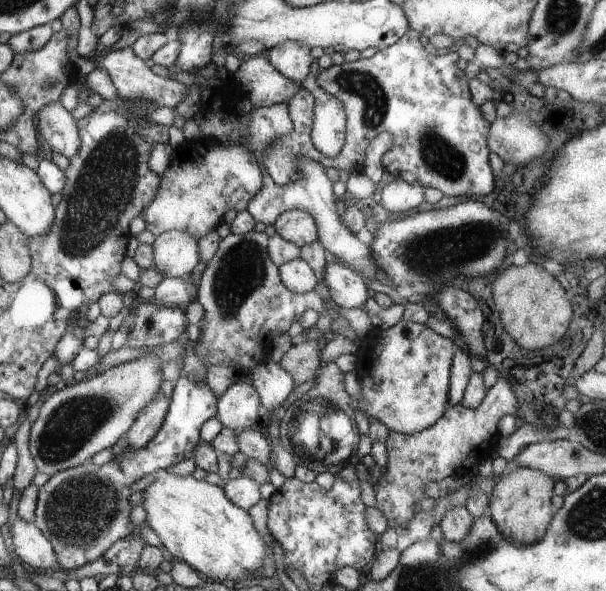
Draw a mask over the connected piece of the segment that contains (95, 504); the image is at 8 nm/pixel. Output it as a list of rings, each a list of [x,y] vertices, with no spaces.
[[[182,374],[174,383],[168,416],[148,445],[138,450],[128,446],[102,466],[90,459],[84,464],[61,470],[39,487],[34,523],[53,543],[58,568],[62,568],[64,574],[94,562],[117,540],[132,534],[131,520],[128,520],[132,512],[128,496],[132,493],[128,492],[128,484],[132,484],[136,478],[141,479],[148,472],[160,470],[162,466],[172,466],[184,458],[194,458],[194,448],[200,440],[198,430],[210,416],[216,416],[218,400],[208,383]]]

